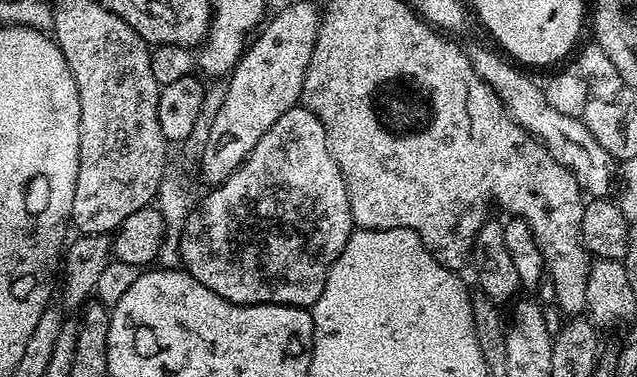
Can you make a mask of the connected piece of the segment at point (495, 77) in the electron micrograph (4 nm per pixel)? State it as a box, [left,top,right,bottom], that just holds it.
[472,48,615,197]

